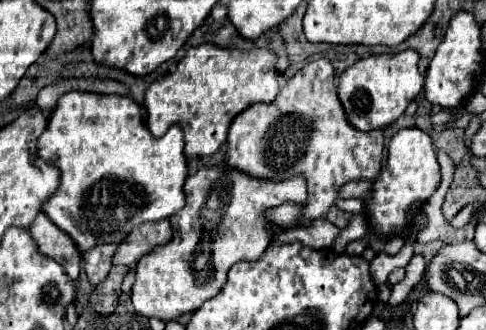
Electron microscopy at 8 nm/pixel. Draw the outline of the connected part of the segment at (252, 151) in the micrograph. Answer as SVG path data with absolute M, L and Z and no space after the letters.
M317 59L309 61L303 69L299 69L291 79L287 79L285 87L279 91L273 103L269 105L251 105L245 109L241 115L237 115L229 127L227 135L227 163L249 173L251 177L261 177L261 179L285 179L293 175L305 175L307 179L307 205L293 205L285 203L269 213L269 219L279 227L279 229L291 229L299 227L305 221L315 221L319 217L325 217L327 211L335 205L337 191L341 185L353 179L367 179L373 181L377 173L381 171L381 157L383 157L383 135L381 131L357 131L353 129L347 119L345 111L341 109L341 101L337 97L337 85L335 85L335 71L331 61L327 59Z

